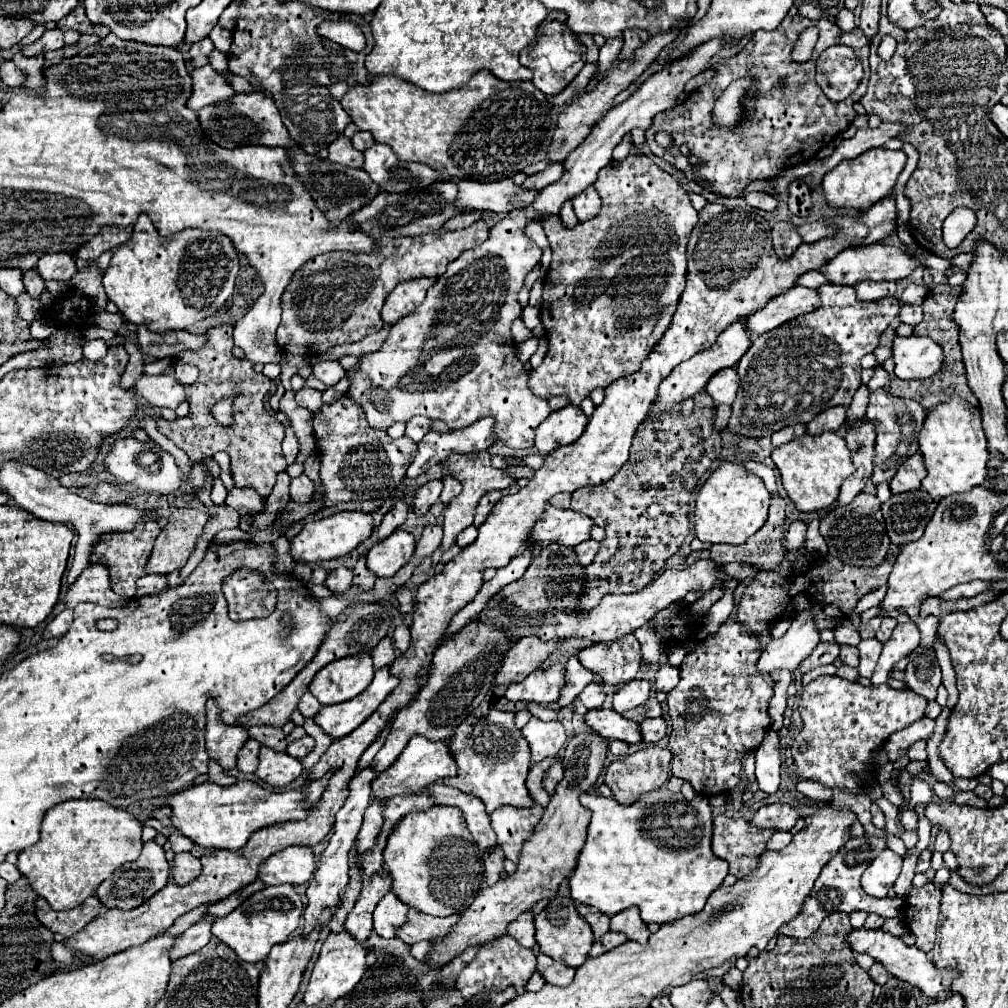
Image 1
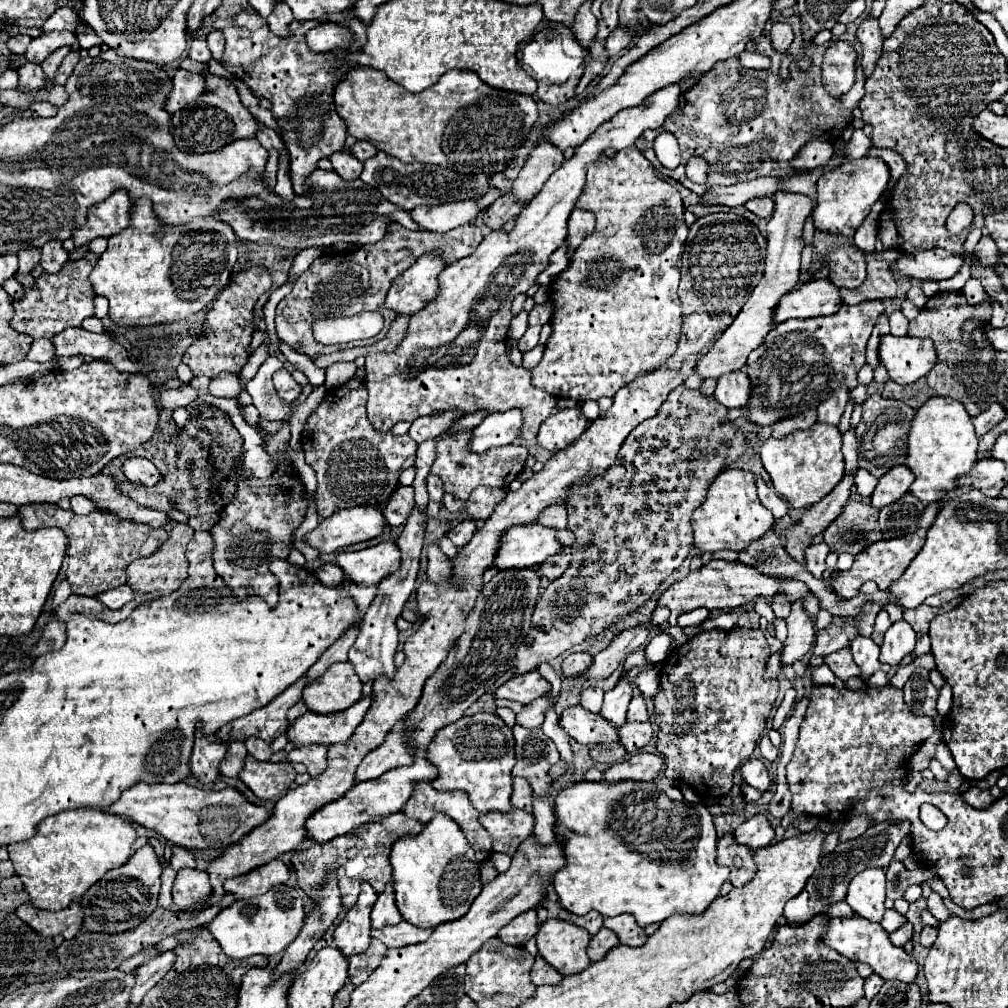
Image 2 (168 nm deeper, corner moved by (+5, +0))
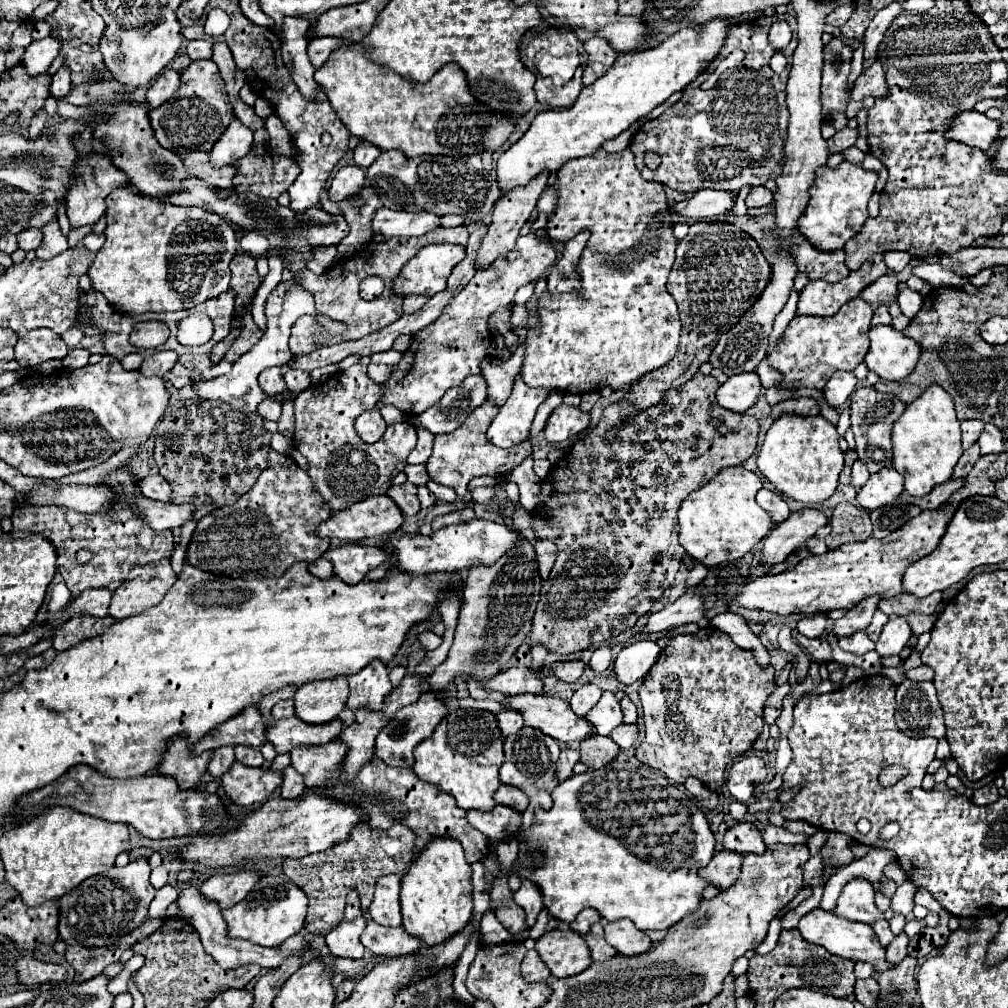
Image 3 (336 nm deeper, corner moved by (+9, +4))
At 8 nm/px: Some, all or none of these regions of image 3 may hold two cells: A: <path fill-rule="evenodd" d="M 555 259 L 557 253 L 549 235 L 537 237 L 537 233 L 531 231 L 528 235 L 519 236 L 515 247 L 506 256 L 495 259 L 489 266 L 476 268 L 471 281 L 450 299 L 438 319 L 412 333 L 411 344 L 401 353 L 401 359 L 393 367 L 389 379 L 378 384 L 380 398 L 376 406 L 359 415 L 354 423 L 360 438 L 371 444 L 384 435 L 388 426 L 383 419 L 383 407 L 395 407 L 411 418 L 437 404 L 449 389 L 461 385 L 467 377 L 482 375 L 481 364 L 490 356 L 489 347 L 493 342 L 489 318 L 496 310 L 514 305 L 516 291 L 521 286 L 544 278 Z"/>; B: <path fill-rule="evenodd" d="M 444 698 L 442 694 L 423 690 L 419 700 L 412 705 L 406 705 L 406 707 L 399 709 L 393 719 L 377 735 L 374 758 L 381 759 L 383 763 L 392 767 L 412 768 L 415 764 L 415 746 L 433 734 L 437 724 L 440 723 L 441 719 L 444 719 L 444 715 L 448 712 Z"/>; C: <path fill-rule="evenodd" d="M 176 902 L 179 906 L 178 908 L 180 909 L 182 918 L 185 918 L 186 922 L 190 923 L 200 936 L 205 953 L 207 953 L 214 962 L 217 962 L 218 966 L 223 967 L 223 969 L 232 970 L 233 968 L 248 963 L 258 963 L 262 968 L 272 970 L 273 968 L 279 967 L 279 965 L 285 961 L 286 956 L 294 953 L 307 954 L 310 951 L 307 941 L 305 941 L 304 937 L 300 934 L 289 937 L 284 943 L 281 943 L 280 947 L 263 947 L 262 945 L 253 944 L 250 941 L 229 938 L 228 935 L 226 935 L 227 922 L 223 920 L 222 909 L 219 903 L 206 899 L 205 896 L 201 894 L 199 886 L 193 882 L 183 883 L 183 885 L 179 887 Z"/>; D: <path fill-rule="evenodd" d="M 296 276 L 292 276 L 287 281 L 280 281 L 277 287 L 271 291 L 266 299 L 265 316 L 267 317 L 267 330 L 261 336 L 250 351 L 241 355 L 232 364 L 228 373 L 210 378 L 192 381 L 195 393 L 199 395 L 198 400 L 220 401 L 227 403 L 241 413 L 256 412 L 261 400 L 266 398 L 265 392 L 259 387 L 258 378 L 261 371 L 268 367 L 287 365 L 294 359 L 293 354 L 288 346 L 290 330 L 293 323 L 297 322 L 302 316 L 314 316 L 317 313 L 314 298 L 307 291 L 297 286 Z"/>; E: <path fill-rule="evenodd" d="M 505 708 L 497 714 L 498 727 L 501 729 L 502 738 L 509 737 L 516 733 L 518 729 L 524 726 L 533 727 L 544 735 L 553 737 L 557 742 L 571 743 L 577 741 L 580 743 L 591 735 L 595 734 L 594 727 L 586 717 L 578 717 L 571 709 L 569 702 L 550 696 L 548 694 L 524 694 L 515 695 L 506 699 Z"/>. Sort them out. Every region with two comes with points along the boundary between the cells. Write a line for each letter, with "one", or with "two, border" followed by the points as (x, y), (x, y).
A: one
B: one
C: one
D: one
E: two, border (505, 707), (516, 710), (525, 725)

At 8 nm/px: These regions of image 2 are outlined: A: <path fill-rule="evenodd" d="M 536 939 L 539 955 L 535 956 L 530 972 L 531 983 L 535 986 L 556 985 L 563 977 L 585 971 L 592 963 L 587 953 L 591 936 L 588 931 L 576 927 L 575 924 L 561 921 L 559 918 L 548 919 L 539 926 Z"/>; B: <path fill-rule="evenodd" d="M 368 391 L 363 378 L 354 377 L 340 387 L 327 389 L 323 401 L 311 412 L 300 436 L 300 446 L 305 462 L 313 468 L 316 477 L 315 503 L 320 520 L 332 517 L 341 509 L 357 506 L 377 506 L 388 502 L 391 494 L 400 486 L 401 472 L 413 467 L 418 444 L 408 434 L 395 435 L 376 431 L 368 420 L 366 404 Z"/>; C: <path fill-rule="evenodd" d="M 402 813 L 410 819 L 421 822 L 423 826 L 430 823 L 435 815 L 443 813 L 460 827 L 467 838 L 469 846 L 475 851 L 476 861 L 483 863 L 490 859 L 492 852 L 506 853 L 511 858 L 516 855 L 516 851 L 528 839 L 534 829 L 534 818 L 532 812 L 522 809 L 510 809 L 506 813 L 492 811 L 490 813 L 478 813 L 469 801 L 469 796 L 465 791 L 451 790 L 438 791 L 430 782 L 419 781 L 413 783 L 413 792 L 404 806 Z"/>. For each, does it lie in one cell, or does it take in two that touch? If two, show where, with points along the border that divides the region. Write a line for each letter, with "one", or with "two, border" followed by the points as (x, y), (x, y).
A: two, border (538, 956), (540, 955), (563, 976)
B: one
C: two, border (479, 813), (477, 817), (478, 822), (491, 839), (492, 851)

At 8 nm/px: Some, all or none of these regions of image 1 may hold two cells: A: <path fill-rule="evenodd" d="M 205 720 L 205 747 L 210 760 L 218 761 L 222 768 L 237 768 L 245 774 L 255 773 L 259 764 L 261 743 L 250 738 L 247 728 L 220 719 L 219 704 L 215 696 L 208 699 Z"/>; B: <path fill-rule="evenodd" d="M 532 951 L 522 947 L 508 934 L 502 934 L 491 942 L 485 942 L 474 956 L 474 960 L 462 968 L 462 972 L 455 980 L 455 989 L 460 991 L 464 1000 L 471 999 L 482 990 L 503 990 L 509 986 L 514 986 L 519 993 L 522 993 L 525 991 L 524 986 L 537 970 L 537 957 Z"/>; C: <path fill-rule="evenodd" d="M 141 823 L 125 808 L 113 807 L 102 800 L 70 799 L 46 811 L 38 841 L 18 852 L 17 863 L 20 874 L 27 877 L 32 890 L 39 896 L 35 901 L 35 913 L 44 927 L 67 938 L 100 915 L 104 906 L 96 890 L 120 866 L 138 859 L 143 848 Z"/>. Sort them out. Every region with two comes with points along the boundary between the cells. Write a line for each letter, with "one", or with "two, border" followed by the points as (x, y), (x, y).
A: two, border (250, 738), (237, 751), (236, 767)
B: one
C: two, border (95, 894), (91, 894), (80, 904), (61, 911), (53, 908), (39, 896)

